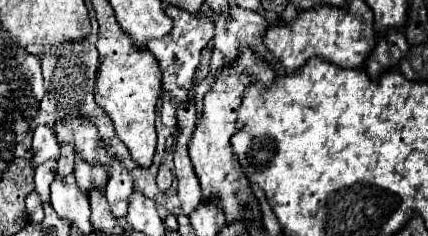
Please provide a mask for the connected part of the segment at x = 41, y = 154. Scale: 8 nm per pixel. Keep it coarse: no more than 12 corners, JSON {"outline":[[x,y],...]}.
{"outline":[[48,125],[34,129],[34,167],[60,157],[60,143]]}

